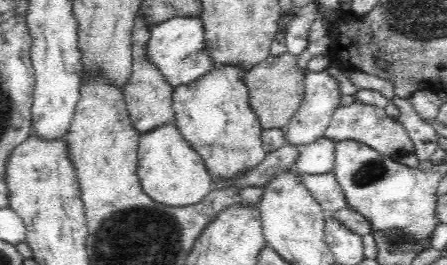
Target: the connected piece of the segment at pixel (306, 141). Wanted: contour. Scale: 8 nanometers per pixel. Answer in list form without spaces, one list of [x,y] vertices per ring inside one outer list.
[[[326,70],[305,75],[303,102],[283,129],[284,140],[297,148],[313,144],[324,136],[341,101],[339,87]]]

